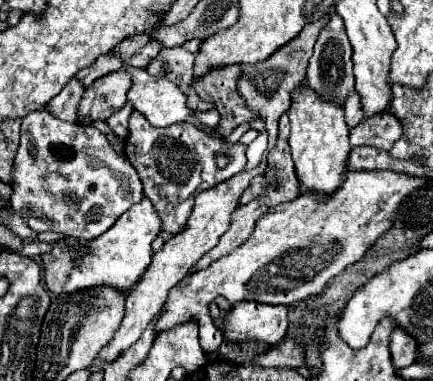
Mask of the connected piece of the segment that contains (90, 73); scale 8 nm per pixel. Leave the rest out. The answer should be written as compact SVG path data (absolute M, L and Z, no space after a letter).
M109 51L107 55L101 55L91 67L79 71L77 77L83 81L85 87L89 87L95 79L99 79L99 77L103 77L103 75L107 75L107 73L113 73L115 69L119 69L119 67L123 67L123 65L125 65L125 61L123 61L121 57L117 57L115 51Z

